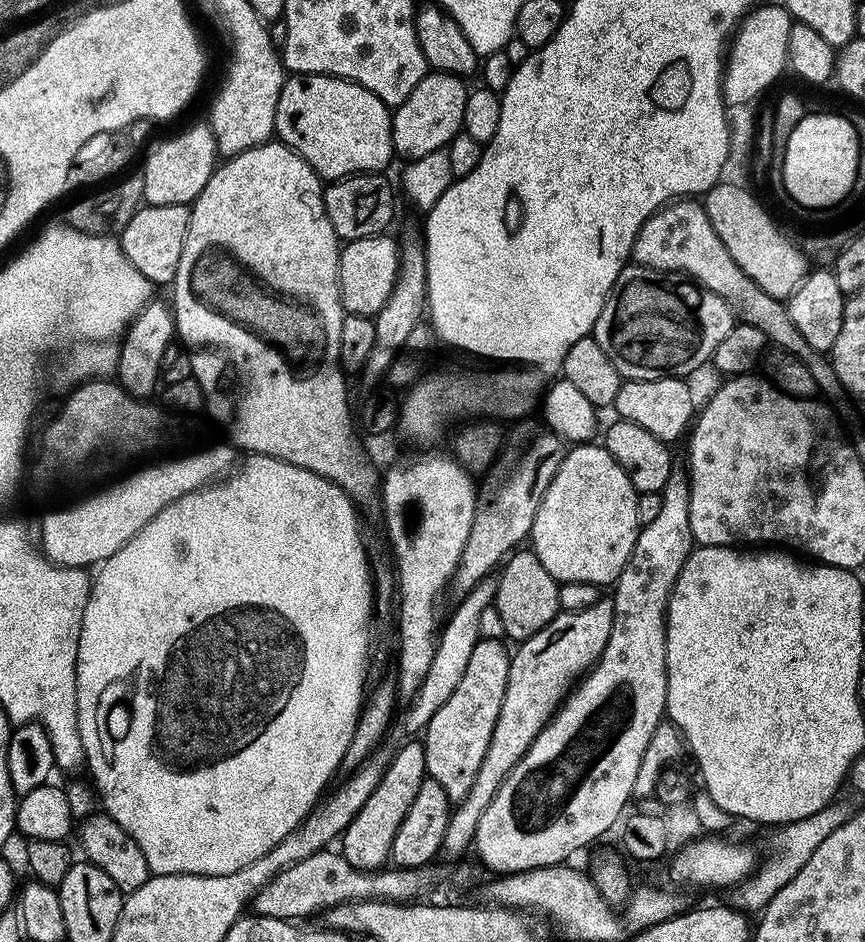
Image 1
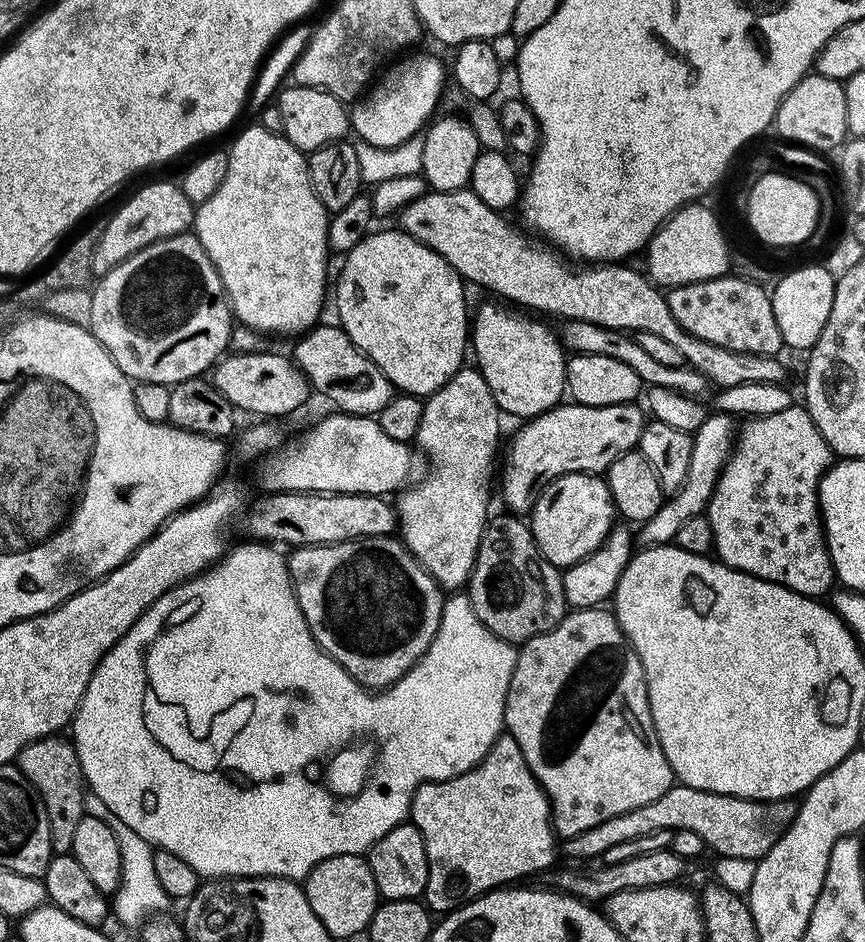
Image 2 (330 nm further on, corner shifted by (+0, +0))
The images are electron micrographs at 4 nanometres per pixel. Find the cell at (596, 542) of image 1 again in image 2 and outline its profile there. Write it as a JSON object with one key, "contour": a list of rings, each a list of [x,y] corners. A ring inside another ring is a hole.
{"contour":[[[567,472],[565,476],[560,476],[549,484],[545,484],[530,513],[530,527],[540,553],[555,568],[563,570],[570,567],[574,562],[586,558],[594,550],[598,550],[600,543],[612,531],[614,527],[612,516],[615,517],[616,515],[617,511],[610,498],[607,479],[590,472]]]}

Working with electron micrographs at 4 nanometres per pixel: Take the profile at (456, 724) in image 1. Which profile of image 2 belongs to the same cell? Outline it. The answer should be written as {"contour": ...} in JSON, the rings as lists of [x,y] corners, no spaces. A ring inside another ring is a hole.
{"contour":[[[507,734],[499,736],[493,742],[492,749],[484,755],[484,761],[476,765],[475,768],[471,768],[469,772],[464,772],[460,776],[451,776],[449,780],[431,780],[428,784],[418,786],[416,792],[412,795],[410,820],[422,834],[424,845],[426,846],[426,858],[428,859],[428,881],[424,887],[422,900],[436,914],[447,914],[452,909],[459,908],[461,904],[466,904],[469,900],[474,900],[476,897],[484,895],[485,892],[491,892],[493,888],[503,888],[513,882],[523,881],[520,879],[523,876],[530,875],[531,872],[546,871],[545,873],[547,873],[557,863],[555,860],[556,850],[558,854],[558,842],[556,846],[558,836],[554,831],[552,822],[552,805],[547,794],[544,793],[544,788],[534,778],[530,766],[526,766],[526,758],[522,758],[522,750],[518,746],[518,742],[514,742],[514,738]]]}

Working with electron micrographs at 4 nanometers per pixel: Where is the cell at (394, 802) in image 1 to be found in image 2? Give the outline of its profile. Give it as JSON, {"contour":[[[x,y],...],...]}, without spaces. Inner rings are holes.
{"contour":[[[395,535],[371,536],[361,540],[338,542],[337,544],[306,544],[293,547],[291,552],[292,556],[287,557],[287,562],[288,572],[292,576],[292,589],[296,592],[298,606],[302,610],[302,614],[312,631],[312,636],[318,642],[320,649],[330,658],[338,661],[364,688],[383,690],[399,685],[403,681],[404,675],[427,654],[430,642],[434,642],[434,638],[438,634],[438,626],[444,613],[445,589],[441,588],[440,583],[416,561],[415,556],[410,554],[410,550],[404,545],[404,541]]]}

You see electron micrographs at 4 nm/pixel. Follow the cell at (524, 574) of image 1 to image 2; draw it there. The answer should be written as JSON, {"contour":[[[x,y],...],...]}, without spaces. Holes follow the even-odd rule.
{"contour":[[[493,515],[484,527],[484,533],[478,546],[476,561],[472,567],[472,574],[468,577],[466,595],[474,606],[474,614],[478,614],[480,621],[489,628],[498,639],[505,640],[513,646],[525,644],[530,638],[538,634],[546,634],[558,626],[558,622],[566,614],[564,591],[562,590],[562,572],[540,553],[536,540],[532,536],[532,529],[524,524],[519,515]]]}

